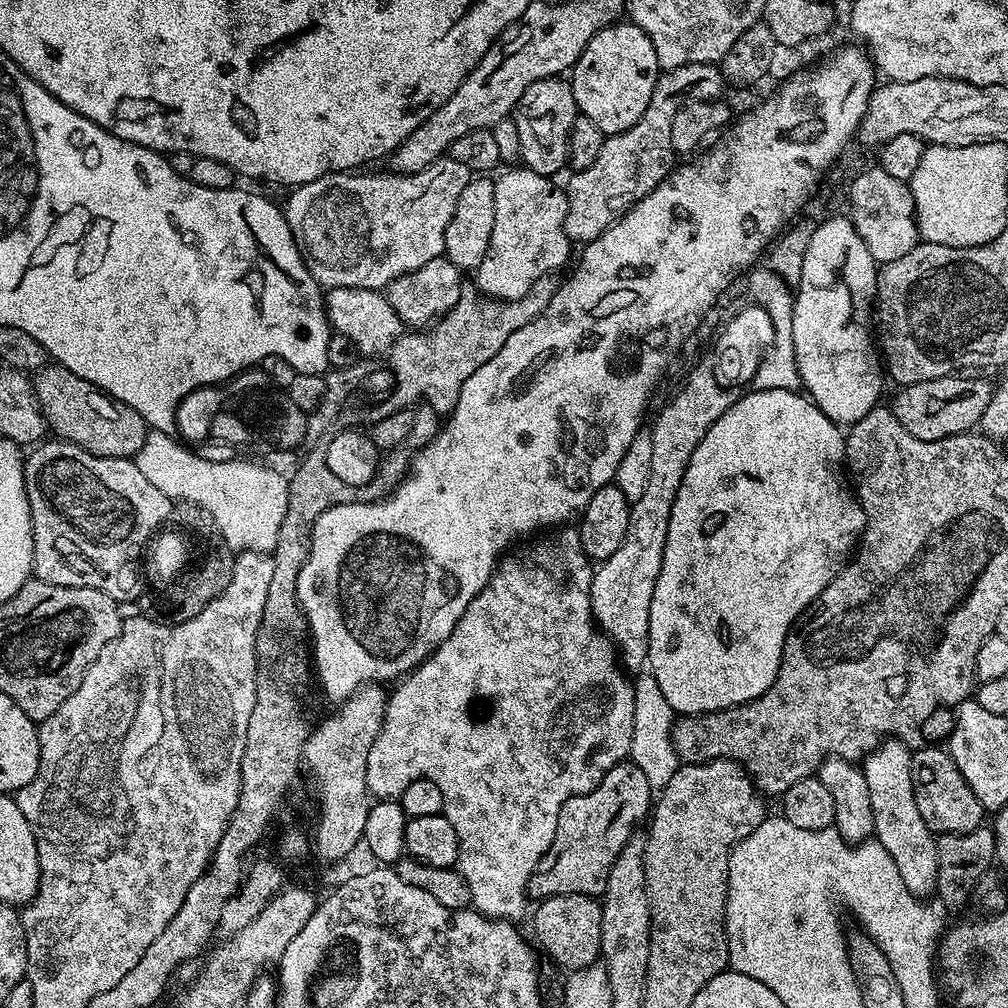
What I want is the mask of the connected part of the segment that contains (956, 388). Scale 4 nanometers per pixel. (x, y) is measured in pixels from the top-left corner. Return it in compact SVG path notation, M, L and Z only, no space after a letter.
M953 374L926 382L914 382L899 389L896 401L890 404L896 416L914 438L937 440L954 434L973 431L979 425L982 414L990 402L993 385L984 380L963 380L963 375Z

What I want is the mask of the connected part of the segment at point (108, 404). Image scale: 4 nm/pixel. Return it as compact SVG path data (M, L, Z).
M55 362L45 364L33 380L36 381L31 381L30 388L36 391L39 415L59 439L102 458L135 458L138 450L142 450L150 429L138 410L117 403L107 392L86 382L86 378L78 378L78 374Z

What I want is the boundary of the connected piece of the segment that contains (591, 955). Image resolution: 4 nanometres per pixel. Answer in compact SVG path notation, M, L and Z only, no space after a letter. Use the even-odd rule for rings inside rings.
M562 894L551 896L535 905L536 913L532 916L532 932L536 935L535 943L548 951L548 956L564 970L588 968L601 959L602 942L602 904L595 896L582 894Z

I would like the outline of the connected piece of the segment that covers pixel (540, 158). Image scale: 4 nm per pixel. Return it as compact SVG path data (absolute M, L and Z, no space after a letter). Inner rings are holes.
M564 78L534 82L517 102L514 119L518 126L520 160L523 167L542 176L555 177L555 172L562 171L564 163L569 163L570 141L577 127L578 109L574 102L571 83Z

